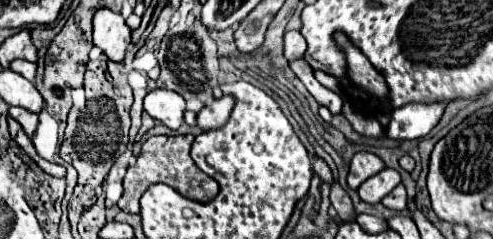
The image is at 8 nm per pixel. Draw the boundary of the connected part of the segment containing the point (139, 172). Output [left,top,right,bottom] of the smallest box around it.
[119,135,219,213]

